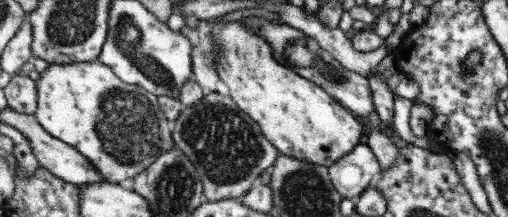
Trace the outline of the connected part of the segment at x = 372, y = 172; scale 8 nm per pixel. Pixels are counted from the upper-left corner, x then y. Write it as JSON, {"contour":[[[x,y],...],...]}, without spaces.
{"contour":[[[367,143],[357,144],[354,151],[334,162],[329,169],[334,187],[351,200],[357,200],[374,183],[381,171],[382,165]]]}

